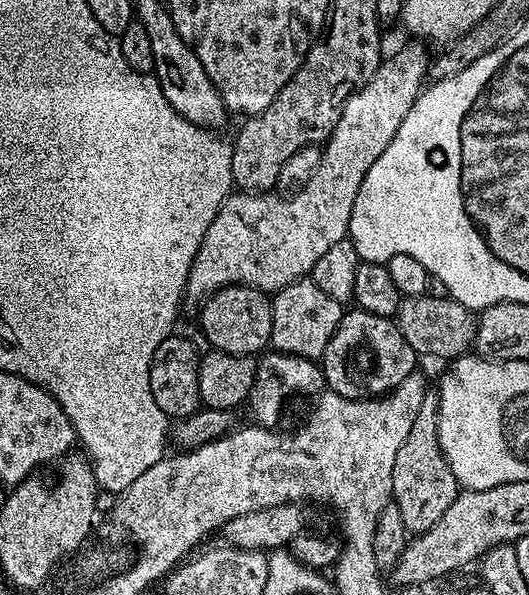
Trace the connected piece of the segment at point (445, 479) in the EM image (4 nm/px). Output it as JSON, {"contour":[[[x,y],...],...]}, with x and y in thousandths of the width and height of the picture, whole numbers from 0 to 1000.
{"contour":[[[805,661],[800,681],[784,697],[784,713],[777,713],[777,728],[762,739],[762,753],[747,765],[743,788],[741,844],[754,854],[754,867],[762,867],[762,881],[783,899],[798,897],[822,874],[853,854],[853,840],[860,840],[868,818],[830,746],[830,692],[826,691],[824,661]]]}

